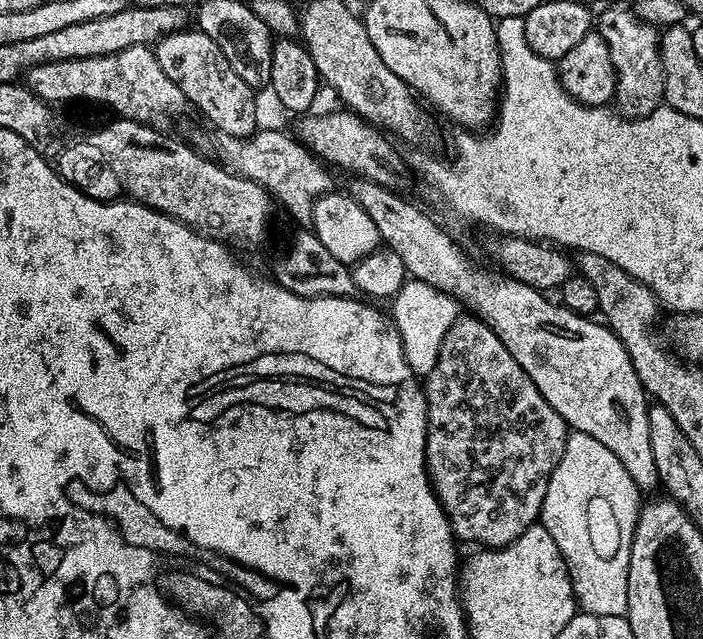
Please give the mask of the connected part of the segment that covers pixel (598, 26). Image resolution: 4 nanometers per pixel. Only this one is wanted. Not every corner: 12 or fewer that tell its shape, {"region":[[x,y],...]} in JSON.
{"region":[[631,7],[594,20],[616,70],[614,104],[645,116],[664,101],[661,33]]}

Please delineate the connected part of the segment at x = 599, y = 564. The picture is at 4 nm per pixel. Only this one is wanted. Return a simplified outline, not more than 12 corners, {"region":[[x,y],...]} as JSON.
{"region":[[573,431],[539,523],[579,611],[627,616],[642,492]]}

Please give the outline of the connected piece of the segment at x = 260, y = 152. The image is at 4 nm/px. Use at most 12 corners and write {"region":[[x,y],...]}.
{"region":[[264,128],[221,135],[223,163],[258,182],[304,230],[333,191],[319,155]]}

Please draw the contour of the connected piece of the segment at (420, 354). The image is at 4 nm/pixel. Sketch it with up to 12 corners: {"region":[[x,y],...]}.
{"region":[[408,278],[390,315],[410,370],[434,370],[458,301]]}

